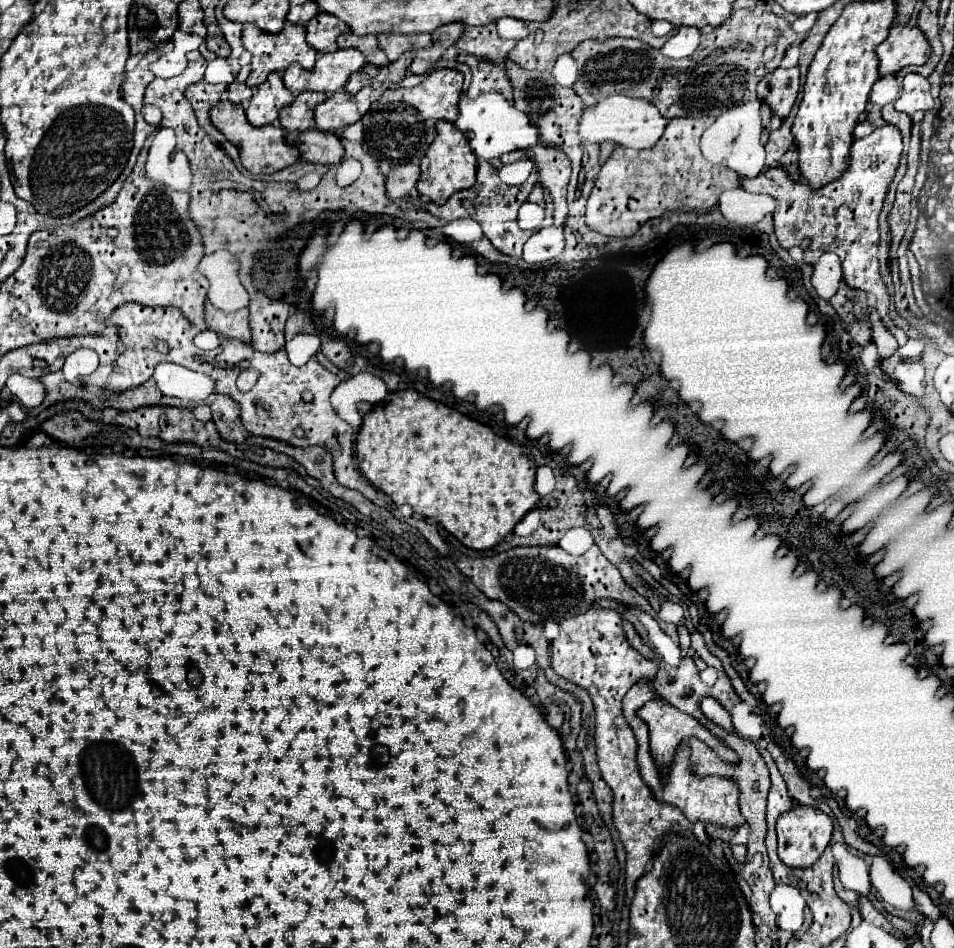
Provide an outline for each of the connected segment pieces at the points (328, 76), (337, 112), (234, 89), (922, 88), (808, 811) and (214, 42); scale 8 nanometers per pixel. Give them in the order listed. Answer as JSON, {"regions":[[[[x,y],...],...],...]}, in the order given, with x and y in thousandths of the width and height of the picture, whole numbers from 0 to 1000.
{"regions":[[[[352,53],[350,57],[333,57],[327,74],[317,74],[312,68],[304,68],[298,74],[298,91],[312,101],[319,95],[329,97],[352,97],[361,91],[365,80],[382,70],[377,53]]],[[[382,91],[375,99],[352,97],[348,103],[331,112],[329,129],[333,137],[356,137],[375,129],[388,114],[388,91]]],[[[254,70],[254,74],[249,76],[249,80],[245,82],[245,86],[239,91],[239,105],[243,110],[260,110],[264,103],[264,95],[258,91],[258,82],[262,78],[262,70]]],[[[950,78],[948,80],[948,91],[943,103],[937,108],[937,114],[941,118],[948,118],[956,122],[958,118],[966,116],[977,116],[979,114],[979,103],[975,99],[975,89],[971,82],[964,78]]],[[[832,850],[820,863],[813,865],[813,878],[816,878],[816,903],[824,914],[832,916],[845,916],[851,914],[864,899],[864,895],[870,890],[872,884],[872,865],[862,854],[849,852],[849,850]]],[[[220,11],[220,15],[216,15],[214,19],[214,25],[218,30],[218,38],[216,38],[216,49],[220,55],[224,55],[226,59],[233,59],[233,61],[239,61],[241,59],[241,49],[239,44],[235,42],[233,34],[231,34],[231,27],[222,15],[224,11]]]]}

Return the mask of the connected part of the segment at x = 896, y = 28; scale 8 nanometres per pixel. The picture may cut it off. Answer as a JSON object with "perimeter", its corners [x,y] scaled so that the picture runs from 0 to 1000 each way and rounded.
{"perimeter":[[[937,25],[933,38],[918,51],[922,78],[939,78],[948,70],[966,70],[975,59],[975,46],[962,27]]]}

